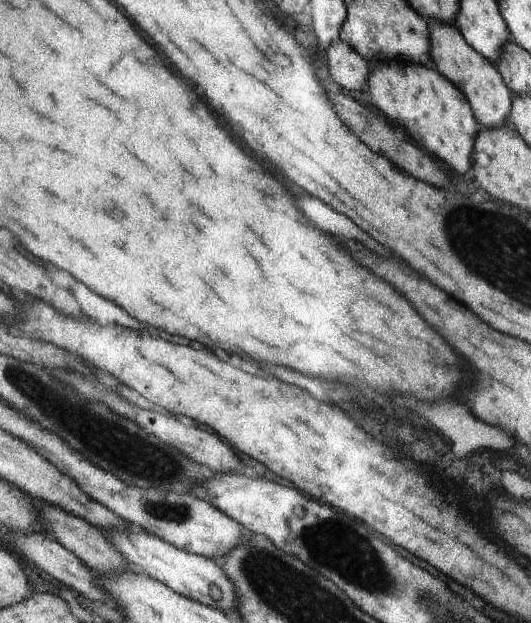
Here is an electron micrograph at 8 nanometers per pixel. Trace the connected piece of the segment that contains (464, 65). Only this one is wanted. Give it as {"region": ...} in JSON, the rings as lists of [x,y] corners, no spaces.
{"region":[[[432,20],[431,50],[435,69],[448,78],[460,90],[463,90],[467,100],[472,104],[475,116],[485,128],[497,128],[504,123],[504,119],[511,113],[513,107],[512,95],[508,85],[503,80],[498,66],[488,61],[480,52],[476,51],[465,40],[460,29],[451,22]]]}

